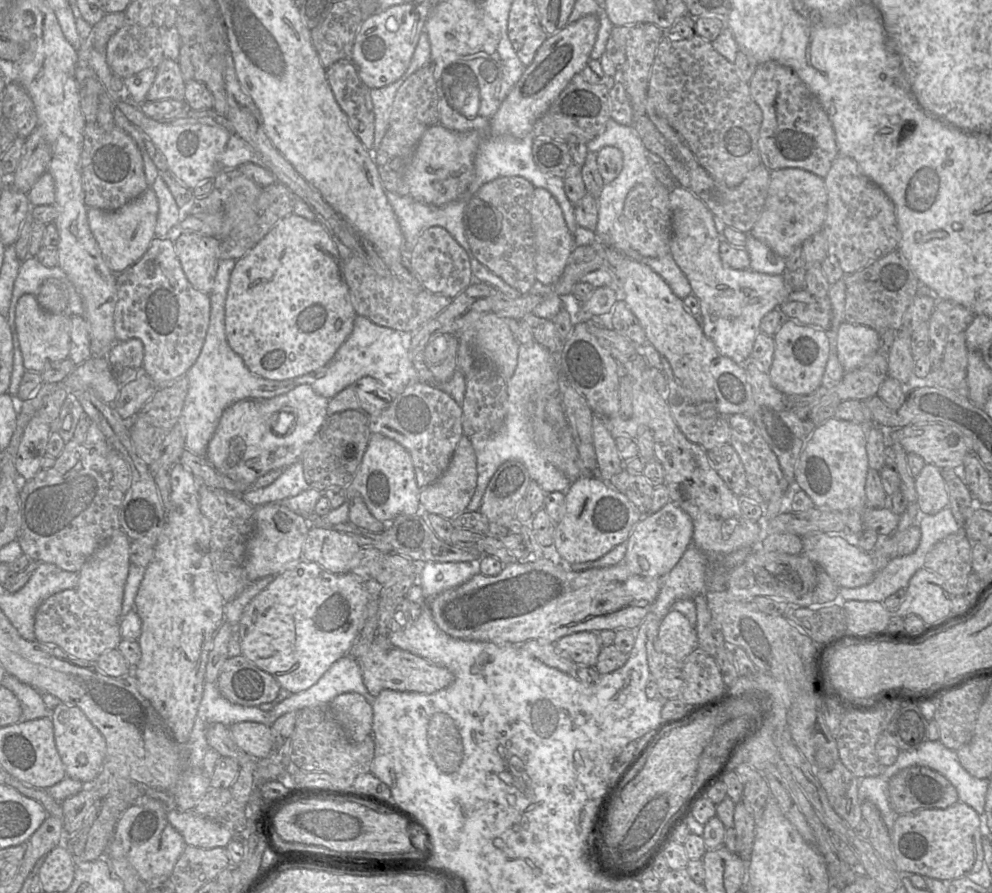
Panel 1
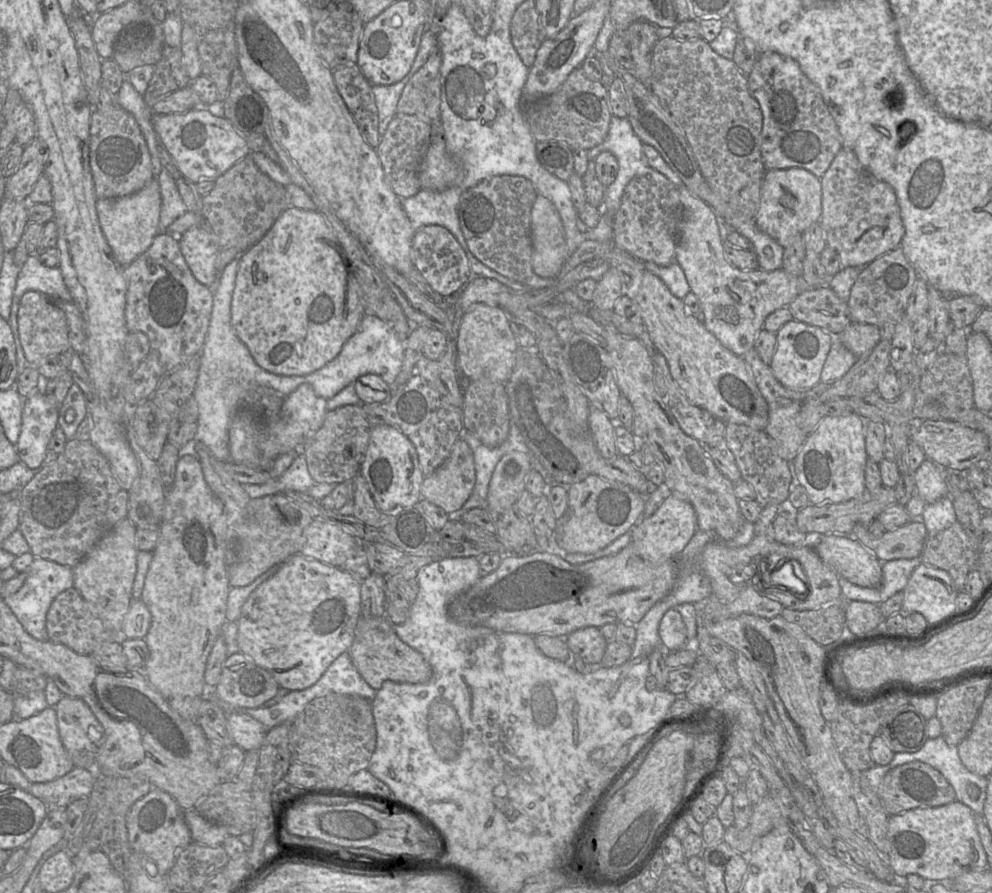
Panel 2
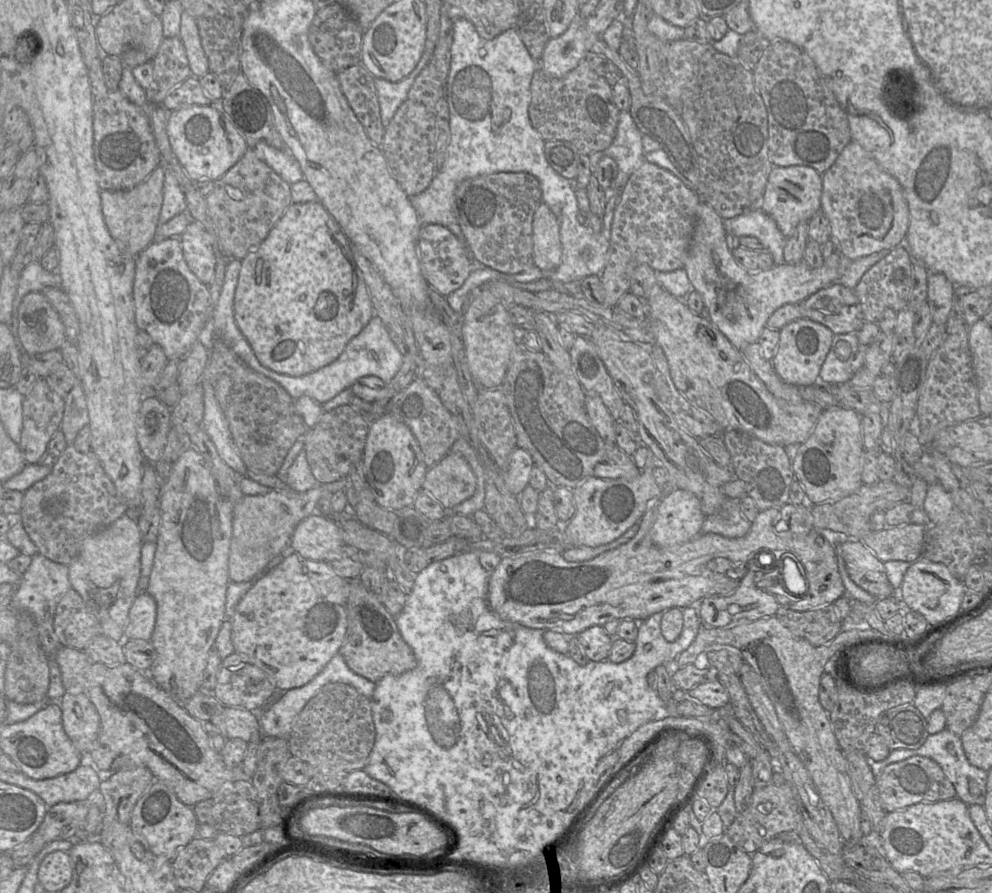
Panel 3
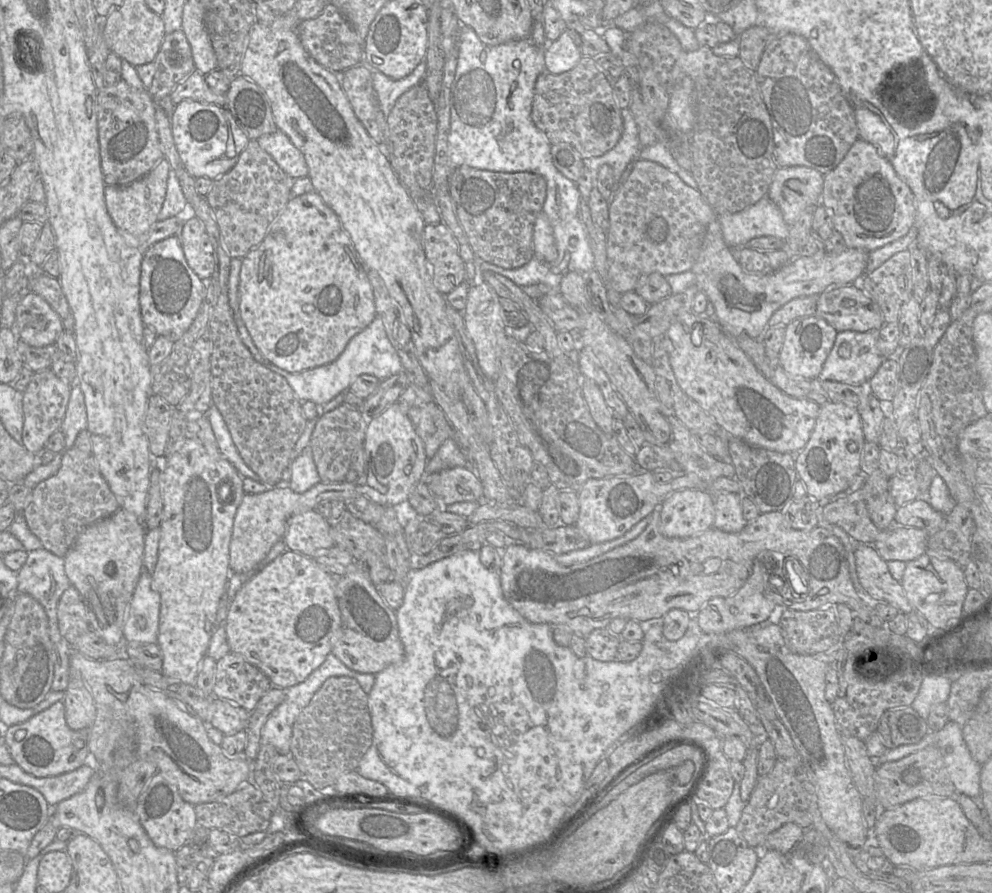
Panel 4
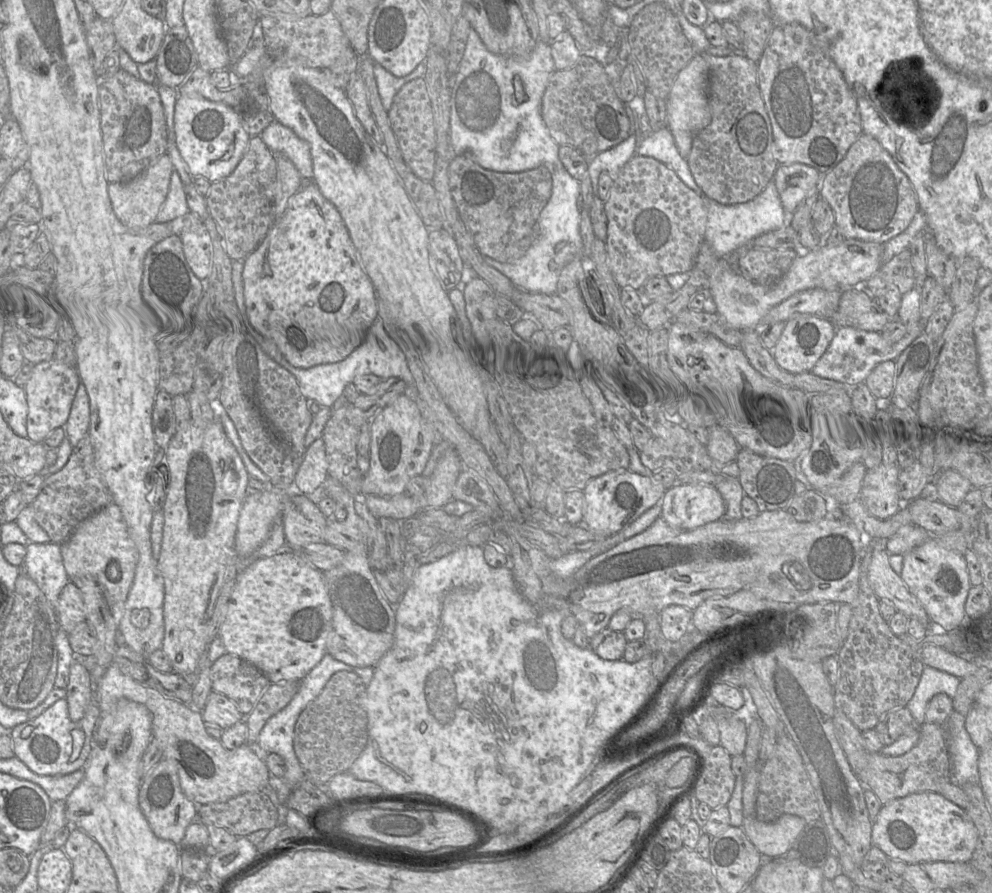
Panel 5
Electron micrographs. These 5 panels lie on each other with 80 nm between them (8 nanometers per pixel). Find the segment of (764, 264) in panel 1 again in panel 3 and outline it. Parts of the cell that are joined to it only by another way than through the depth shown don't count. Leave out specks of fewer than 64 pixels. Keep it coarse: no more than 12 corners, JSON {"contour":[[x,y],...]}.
{"contour":[[759,207],[723,219],[733,245],[741,236],[756,237],[775,266],[784,263],[787,238]]}

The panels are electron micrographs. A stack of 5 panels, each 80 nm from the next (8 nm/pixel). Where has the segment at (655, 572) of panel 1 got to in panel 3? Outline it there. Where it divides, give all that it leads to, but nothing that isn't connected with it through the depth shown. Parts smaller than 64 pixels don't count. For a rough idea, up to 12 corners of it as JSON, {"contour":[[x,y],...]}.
{"contour":[[670,489],[660,499],[651,539],[684,544],[705,518],[695,494]]}

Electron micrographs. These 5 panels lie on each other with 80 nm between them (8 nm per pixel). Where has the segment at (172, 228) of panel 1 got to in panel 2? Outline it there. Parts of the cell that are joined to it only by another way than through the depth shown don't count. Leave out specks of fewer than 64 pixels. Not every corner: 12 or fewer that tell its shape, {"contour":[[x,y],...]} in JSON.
{"contour":[[167,170],[157,176],[161,196],[158,233],[186,213],[176,181]]}

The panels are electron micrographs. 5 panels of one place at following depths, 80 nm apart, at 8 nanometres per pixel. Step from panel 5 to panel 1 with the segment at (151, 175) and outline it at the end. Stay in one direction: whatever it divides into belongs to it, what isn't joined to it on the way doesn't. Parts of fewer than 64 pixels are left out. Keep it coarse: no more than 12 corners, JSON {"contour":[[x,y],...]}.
{"contour":[[151,187],[116,211],[89,208],[90,230],[115,273],[155,237]]}

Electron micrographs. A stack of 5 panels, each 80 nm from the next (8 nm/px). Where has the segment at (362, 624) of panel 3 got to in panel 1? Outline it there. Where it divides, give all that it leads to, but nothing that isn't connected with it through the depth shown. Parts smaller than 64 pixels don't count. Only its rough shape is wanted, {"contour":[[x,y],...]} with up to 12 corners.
{"contour":[[376,635],[357,661],[375,698],[385,689],[433,694],[447,668]]}

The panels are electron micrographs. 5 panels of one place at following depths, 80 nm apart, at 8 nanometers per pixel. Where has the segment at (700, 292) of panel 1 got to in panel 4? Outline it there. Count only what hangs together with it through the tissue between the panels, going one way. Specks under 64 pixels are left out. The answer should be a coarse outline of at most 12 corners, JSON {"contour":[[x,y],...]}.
{"contour":[[712,220],[691,271],[730,336],[792,299],[863,279],[869,252],[798,256],[750,275]]}

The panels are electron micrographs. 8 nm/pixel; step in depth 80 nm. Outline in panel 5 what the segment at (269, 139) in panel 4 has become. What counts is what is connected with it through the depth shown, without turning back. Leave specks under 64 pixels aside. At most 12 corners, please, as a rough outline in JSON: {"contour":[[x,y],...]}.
{"contour":[[274,120],[261,134],[273,153],[282,153],[313,183],[309,144]]}

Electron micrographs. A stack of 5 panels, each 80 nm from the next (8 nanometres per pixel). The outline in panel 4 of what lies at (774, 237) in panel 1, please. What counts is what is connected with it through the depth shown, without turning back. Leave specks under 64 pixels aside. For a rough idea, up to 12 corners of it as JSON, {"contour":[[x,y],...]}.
{"contour":[[776,170],[767,196],[792,226],[820,203],[823,174]]}

